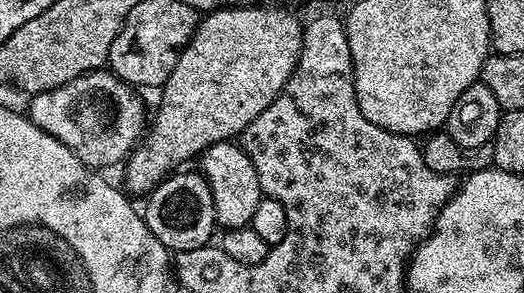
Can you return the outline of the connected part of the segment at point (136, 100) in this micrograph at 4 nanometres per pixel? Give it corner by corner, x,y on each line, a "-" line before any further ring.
99,68
49,91
32,94
28,98
27,116
43,131
59,139
83,164
105,171
108,165
120,166
142,140
147,117
145,121
145,105
137,93
140,92
135,91
134,86
113,72

